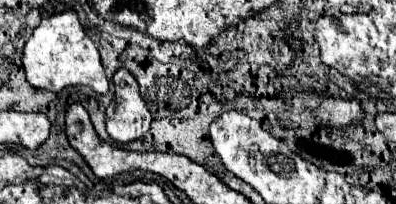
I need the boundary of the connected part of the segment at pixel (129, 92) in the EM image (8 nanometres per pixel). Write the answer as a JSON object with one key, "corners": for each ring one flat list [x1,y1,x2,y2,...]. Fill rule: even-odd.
{"corners":[[119,68,113,76,115,98,107,108,107,134,121,144,137,140,147,134,151,126,151,112,139,94,139,84,133,74]]}

